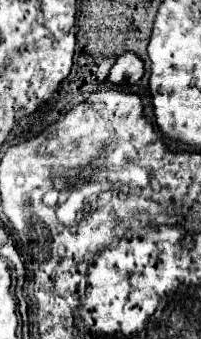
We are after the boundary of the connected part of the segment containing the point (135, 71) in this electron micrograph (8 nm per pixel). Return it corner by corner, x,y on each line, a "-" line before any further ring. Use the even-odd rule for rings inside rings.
124,52
116,58
108,80
112,84
136,84
144,74
144,62
134,52

